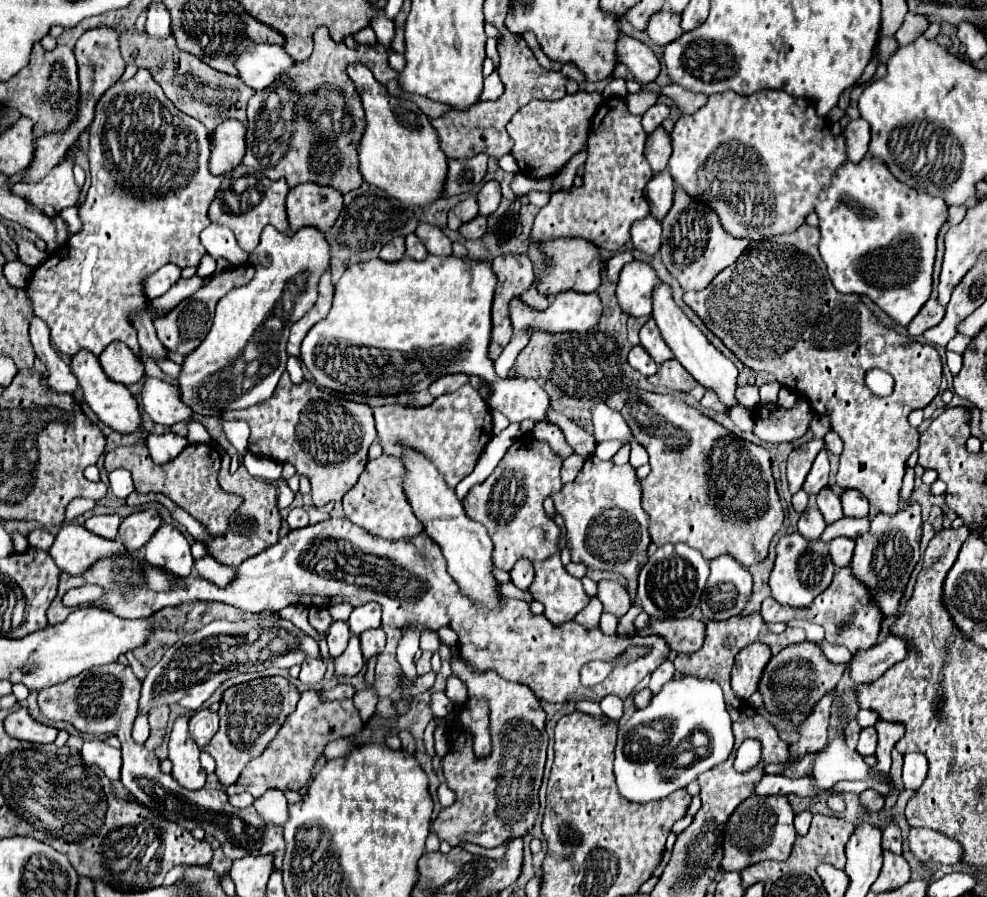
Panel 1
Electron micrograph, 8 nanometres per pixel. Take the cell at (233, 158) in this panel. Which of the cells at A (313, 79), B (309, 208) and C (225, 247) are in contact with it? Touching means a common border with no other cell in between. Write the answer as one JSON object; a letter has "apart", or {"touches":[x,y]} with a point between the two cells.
{"A":{"touches":[245,140]},"B":"apart","C":"apart"}

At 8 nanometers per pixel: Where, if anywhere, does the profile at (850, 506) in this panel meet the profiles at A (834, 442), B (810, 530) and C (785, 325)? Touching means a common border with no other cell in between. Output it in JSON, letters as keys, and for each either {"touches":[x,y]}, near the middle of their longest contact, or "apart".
{"A":"apart","B":"apart","C":{"touches":[858,491]}}

